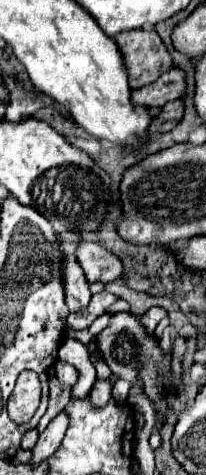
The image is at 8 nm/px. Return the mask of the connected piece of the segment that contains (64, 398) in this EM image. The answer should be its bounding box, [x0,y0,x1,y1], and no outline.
[38,376,70,432]

